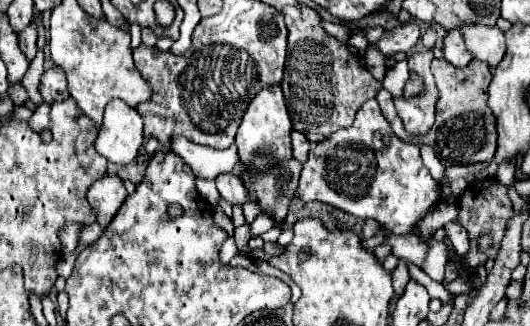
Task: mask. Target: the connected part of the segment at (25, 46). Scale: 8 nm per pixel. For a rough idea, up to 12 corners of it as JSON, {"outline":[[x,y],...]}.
{"outline":[[30,25],[20,35],[20,49],[32,63],[36,55],[36,29]]}

